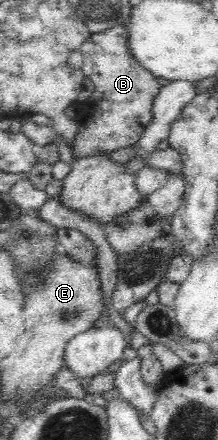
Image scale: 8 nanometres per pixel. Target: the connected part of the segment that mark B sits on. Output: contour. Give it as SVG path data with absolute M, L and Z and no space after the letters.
M120 24L91 34L80 46L79 52L84 58L81 70L95 88L87 100L74 105L74 120L78 126L73 145L74 157L102 155L134 145L152 119L153 103L161 85L151 71L136 61L128 40L128 25Z

